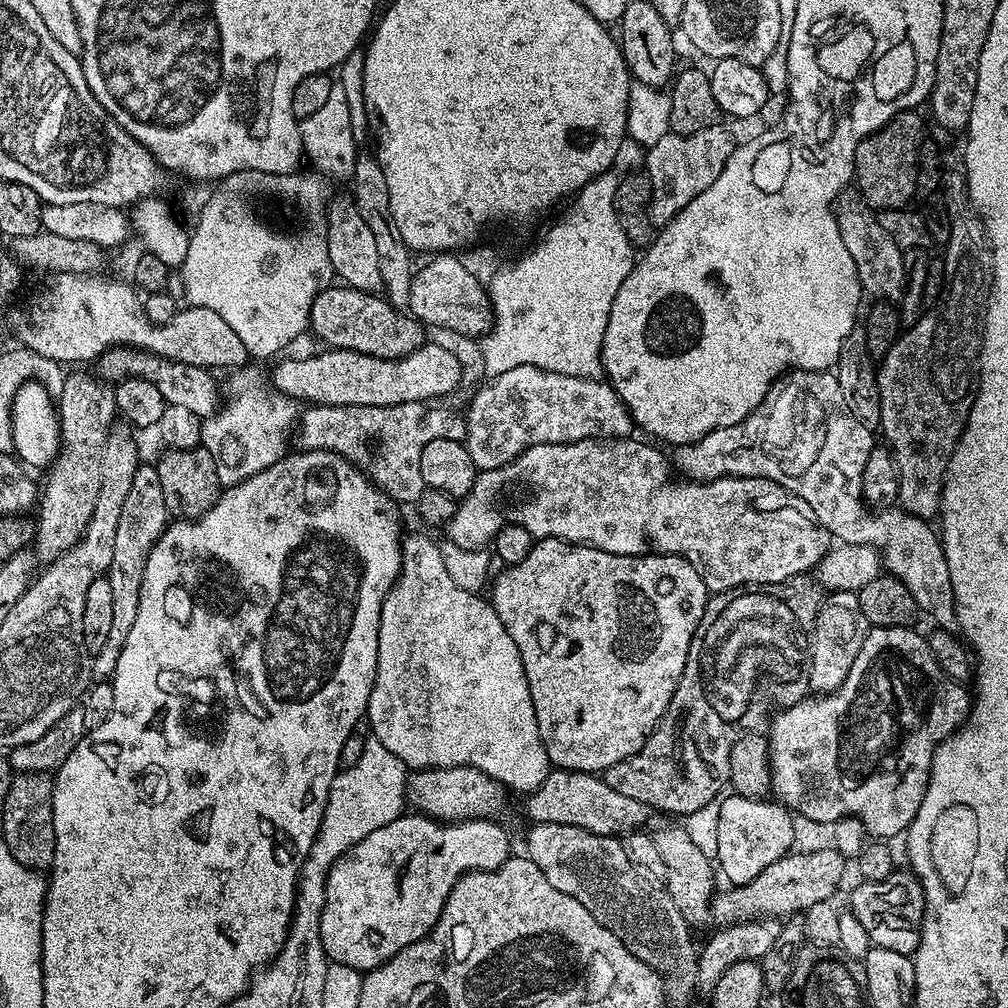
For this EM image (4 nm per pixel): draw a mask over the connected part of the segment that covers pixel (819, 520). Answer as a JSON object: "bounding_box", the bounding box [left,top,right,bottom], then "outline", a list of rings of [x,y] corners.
{"bounding_box":[674,370,960,632],"outline":[[[792,370],[772,385],[764,401],[742,422],[714,430],[693,444],[679,445],[675,449],[674,468],[681,472],[681,477],[692,482],[717,480],[723,476],[757,476],[766,478],[773,485],[781,484],[786,491],[793,492],[801,500],[801,505],[808,504],[804,506],[816,523],[831,532],[837,541],[872,545],[880,553],[883,571],[903,582],[906,590],[910,590],[917,609],[921,613],[929,612],[930,615],[937,616],[940,619],[939,627],[943,631],[956,632],[960,623],[956,617],[954,590],[950,586],[950,566],[946,566],[944,545],[937,529],[932,529],[925,517],[910,516],[896,506],[889,512],[878,513],[876,517],[867,512],[869,509],[862,499],[862,489],[866,464],[874,454],[872,435],[873,429],[867,428],[849,408],[835,371]]]}

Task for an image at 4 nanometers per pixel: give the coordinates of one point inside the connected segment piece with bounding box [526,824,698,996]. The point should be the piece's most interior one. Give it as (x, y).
(634, 905)

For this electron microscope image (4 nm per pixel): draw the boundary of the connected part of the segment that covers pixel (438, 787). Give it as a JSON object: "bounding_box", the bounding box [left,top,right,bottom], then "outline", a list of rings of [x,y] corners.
{"bounding_box":[406,768,506,822],"outline":[[[430,768],[416,770],[406,780],[406,800],[417,813],[441,822],[486,820],[499,817],[506,789],[499,780],[476,768]]]}

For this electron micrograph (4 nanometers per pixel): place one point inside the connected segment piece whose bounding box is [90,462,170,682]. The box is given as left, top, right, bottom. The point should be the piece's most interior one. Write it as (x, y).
(144, 517)

